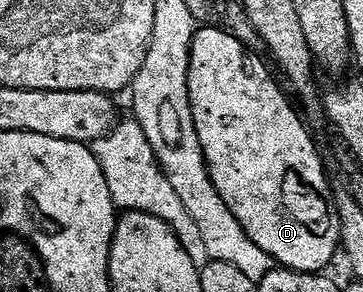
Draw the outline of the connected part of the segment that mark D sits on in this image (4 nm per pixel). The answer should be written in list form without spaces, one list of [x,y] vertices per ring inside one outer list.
[[[210,26],[207,30],[199,29],[195,33],[188,64],[188,96],[192,108],[192,120],[212,184],[216,188],[216,192],[220,192],[220,200],[224,200],[228,212],[232,212],[232,216],[236,216],[236,220],[240,220],[240,228],[244,228],[244,232],[252,240],[252,244],[264,248],[264,252],[268,252],[268,256],[274,259],[279,267],[298,270],[302,274],[316,274],[325,271],[327,269],[325,266],[333,260],[334,253],[336,255],[339,253],[342,225],[338,219],[338,208],[332,194],[330,198],[330,182],[326,179],[326,170],[322,167],[318,146],[314,143],[313,136],[306,131],[307,123],[304,121],[303,115],[295,107],[295,111],[290,107],[291,99],[288,97],[287,91],[280,85],[279,79],[272,73],[271,67],[269,65],[266,67],[258,59],[259,55],[247,50],[246,46],[240,44],[240,40],[236,40],[229,30],[215,26]]]

